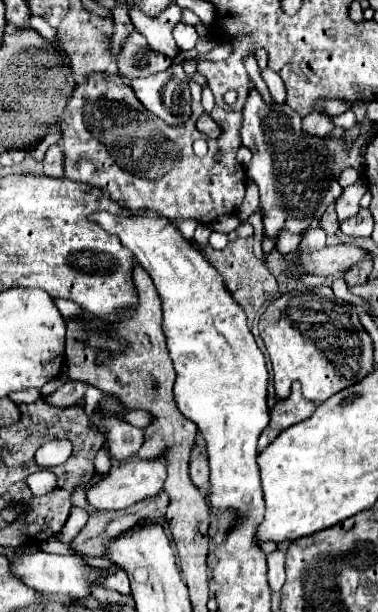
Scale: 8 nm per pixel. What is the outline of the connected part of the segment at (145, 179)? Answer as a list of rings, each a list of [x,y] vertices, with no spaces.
[[[92,74],[86,78],[86,84],[76,86],[74,94],[68,98],[68,106],[62,116],[62,150],[64,150],[64,172],[66,178],[92,184],[108,192],[114,200],[122,202],[130,210],[138,210],[140,206],[148,206],[166,218],[192,218],[200,224],[210,224],[218,216],[234,214],[246,192],[246,168],[238,164],[236,150],[240,148],[240,122],[242,112],[224,112],[220,108],[212,110],[212,118],[222,126],[220,140],[208,140],[208,154],[198,158],[192,150],[192,142],[204,138],[202,132],[196,130],[196,120],[202,114],[200,94],[202,88],[196,82],[190,82],[192,92],[192,114],[184,126],[166,126],[160,118],[148,112],[144,106],[132,106],[132,100],[138,100],[128,86],[128,82],[118,74]]]

